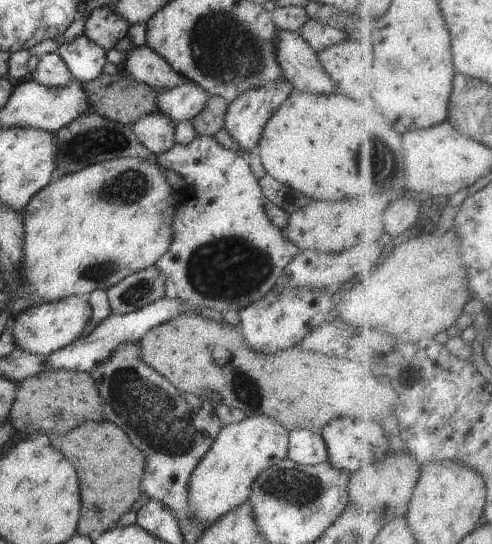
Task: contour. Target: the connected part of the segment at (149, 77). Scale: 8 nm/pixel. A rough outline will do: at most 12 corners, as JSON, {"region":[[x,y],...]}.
{"region":[[135,46],[124,66],[138,82],[170,89],[185,81],[151,48]]}

